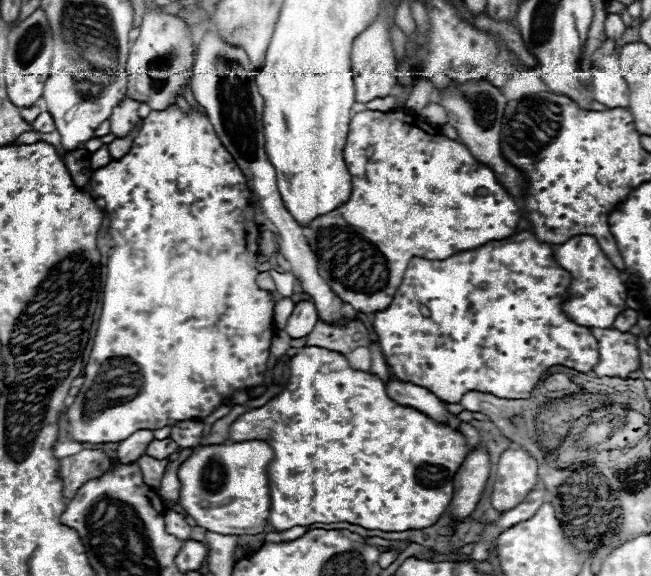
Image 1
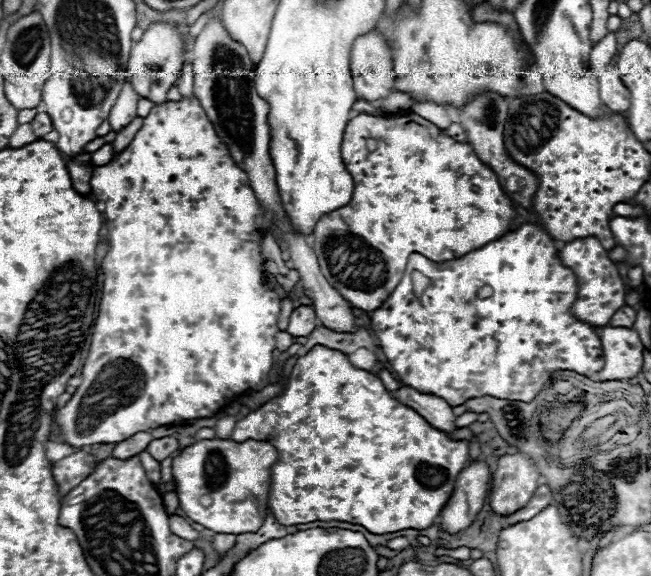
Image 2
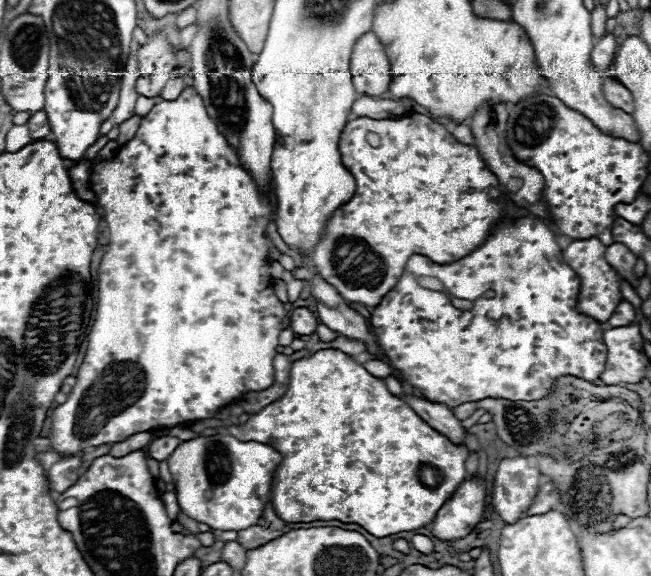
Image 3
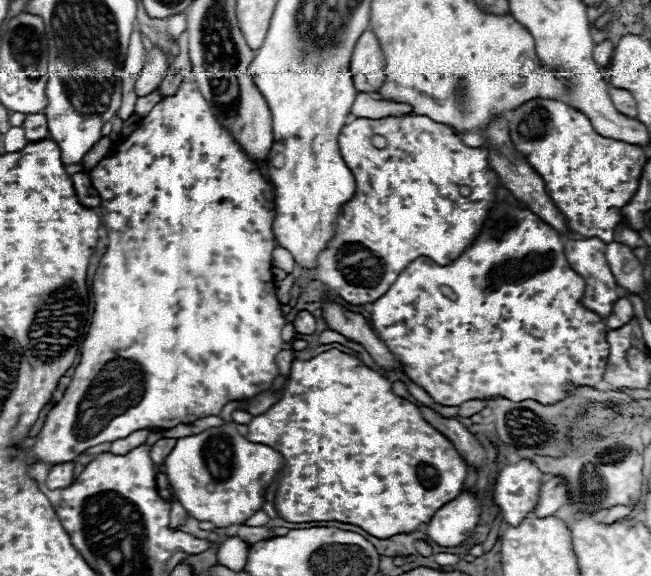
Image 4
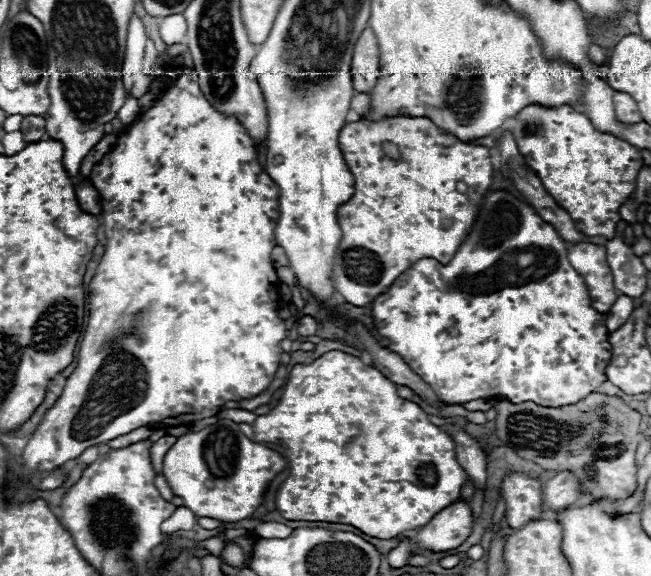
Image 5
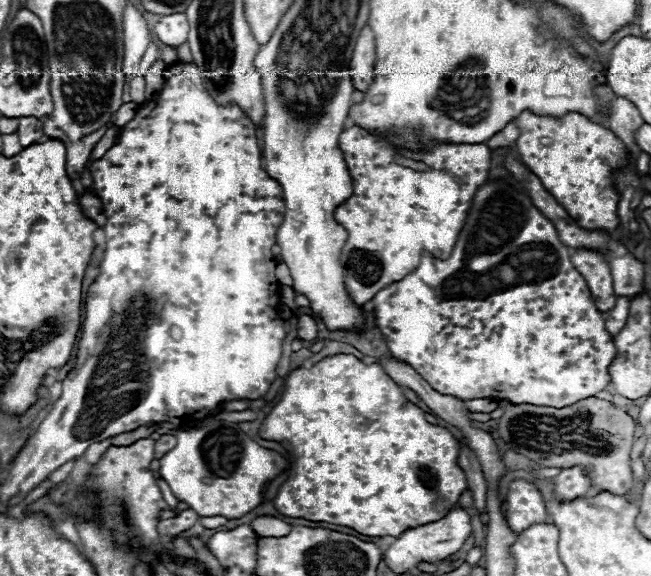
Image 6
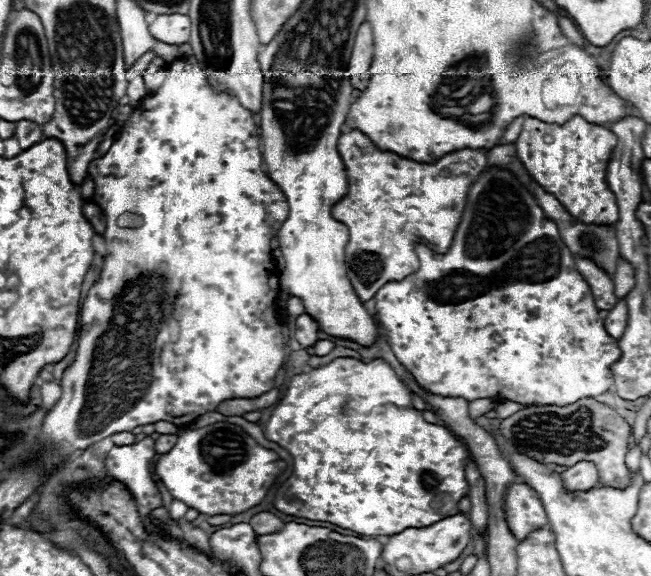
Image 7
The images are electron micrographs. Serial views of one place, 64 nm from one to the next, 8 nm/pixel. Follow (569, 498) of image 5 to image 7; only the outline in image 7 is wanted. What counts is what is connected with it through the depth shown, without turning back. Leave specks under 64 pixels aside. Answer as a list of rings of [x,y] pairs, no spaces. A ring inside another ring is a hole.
[[[578,462],[562,472],[562,480],[568,490],[590,490],[598,486],[598,470],[592,462]]]

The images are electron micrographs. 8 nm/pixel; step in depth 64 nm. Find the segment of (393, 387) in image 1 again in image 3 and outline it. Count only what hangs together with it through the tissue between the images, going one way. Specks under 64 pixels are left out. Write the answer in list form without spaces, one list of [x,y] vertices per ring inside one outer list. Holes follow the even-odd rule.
[[[404,396],[406,402],[414,408],[414,412],[428,422],[434,430],[444,434],[454,444],[464,444],[464,438],[468,434],[466,428],[462,428],[460,420],[452,414],[452,410],[446,404],[434,404],[430,400],[420,400],[416,396]]]

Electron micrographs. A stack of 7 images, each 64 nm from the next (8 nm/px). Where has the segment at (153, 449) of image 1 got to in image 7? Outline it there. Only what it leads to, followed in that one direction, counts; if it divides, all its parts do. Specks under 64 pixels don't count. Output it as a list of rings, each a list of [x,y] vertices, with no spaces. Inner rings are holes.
[[[160,434],[160,438],[156,440],[156,452],[164,454],[164,452],[172,450],[176,440],[178,440],[178,434]]]

